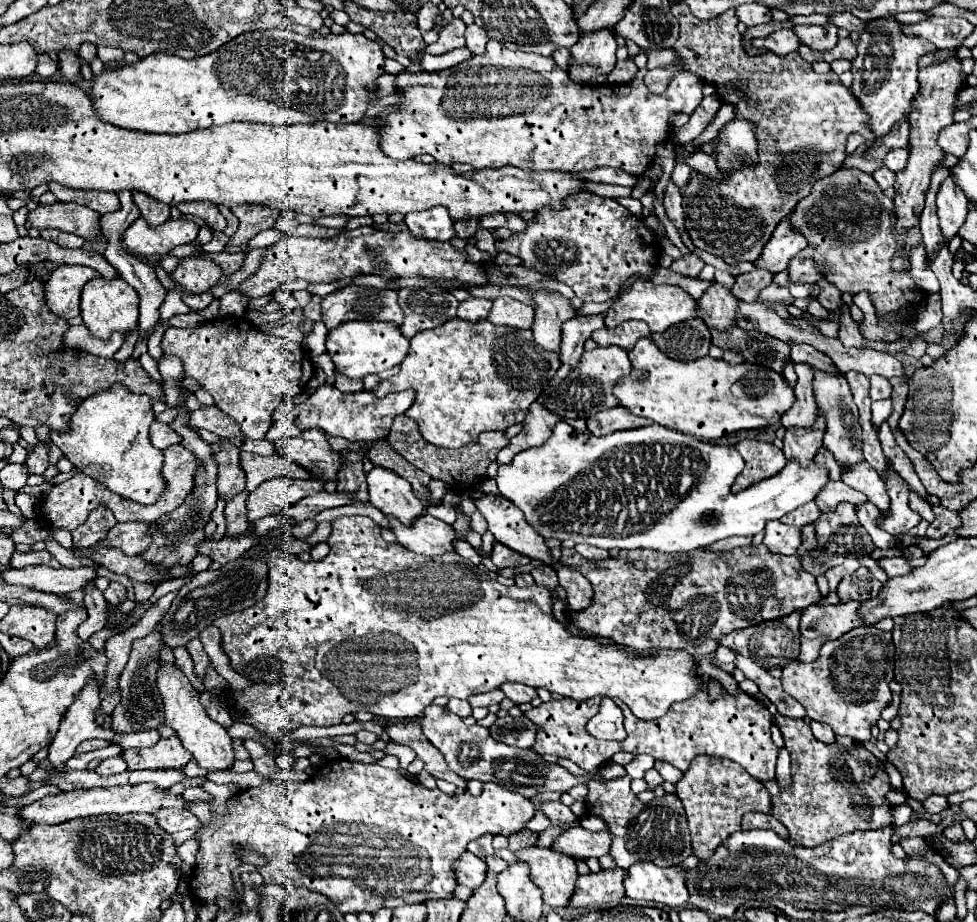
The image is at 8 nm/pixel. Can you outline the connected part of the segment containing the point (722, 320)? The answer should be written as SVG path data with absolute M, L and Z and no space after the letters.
M714 283L712 287L706 289L706 293L696 301L698 303L698 311L702 313L704 323L710 329L716 331L724 331L728 327L732 327L732 323L736 323L736 309L738 309L738 299L734 295L730 295L728 289L724 289L720 283Z

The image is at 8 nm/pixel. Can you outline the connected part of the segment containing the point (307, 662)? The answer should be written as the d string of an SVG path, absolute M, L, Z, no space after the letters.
M340 517L340 519L336 519L332 523L332 535L328 537L328 545L330 545L330 553L322 561L308 561L308 563L302 563L296 555L292 555L288 551L282 551L282 549L270 551L268 553L268 569L270 569L268 571L268 593L264 595L264 599L260 603L256 603L254 607L242 611L242 613L226 615L226 617L220 617L220 619L214 621L214 625L222 631L222 647L224 647L226 655L230 657L230 665L232 665L234 671L240 673L240 667L244 667L244 663L250 663L250 659L256 659L260 655L270 655L270 657L284 659L284 663L286 663L284 679L282 679L282 683L276 683L276 687L264 687L264 683L252 683L242 693L232 691L232 695L236 699L236 707L240 709L240 711L232 713L232 719L250 723L256 729L260 729L262 733L266 733L268 737L274 737L278 741L282 741L288 733L292 733L298 727L338 725L340 724L340 719L346 713L356 713L356 711L370 711L372 715L388 717L388 719L422 717L424 709L436 697L468 699L472 695L494 691L502 683L508 683L508 681L524 683L524 685L530 685L530 687L536 687L536 689L542 687L542 689L548 689L550 693L558 693L562 697L572 697L572 699L590 699L590 697L596 697L596 695L610 697L610 699L618 697L640 719L662 717L672 707L672 703L686 701L696 691L700 691L700 687L696 683L696 677L700 677L698 657L690 655L688 651L684 651L684 649L654 649L656 655L634 655L634 653L628 653L626 647L616 645L616 643L602 643L602 641L592 639L592 637L572 635L566 629L566 625L562 625L554 617L554 611L550 611L550 615L548 615L534 601L510 599L510 597L498 593L490 585L490 579L476 579L474 563L470 563L468 559L460 557L454 549L446 551L444 555L436 555L436 557L416 555L416 553L408 551L406 547L402 547L400 543L386 543L380 537L380 527L374 525L374 521L370 517Z

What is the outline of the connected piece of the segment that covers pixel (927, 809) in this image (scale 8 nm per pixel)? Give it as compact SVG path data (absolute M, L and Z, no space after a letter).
M928 795L924 801L920 801L924 813L932 815L932 813L940 813L944 807L946 807L946 797L940 797L940 795Z

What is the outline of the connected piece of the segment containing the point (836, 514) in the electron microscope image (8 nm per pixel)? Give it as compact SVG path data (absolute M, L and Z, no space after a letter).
M838 503L836 509L822 513L812 525L816 529L818 547L816 547L816 551L812 551L812 555L802 559L804 569L812 575L826 573L830 567L840 565L848 557L864 557L864 555L874 551L874 543L872 543L870 535L866 533L866 529L860 525L860 521L856 517L856 509L852 503Z

